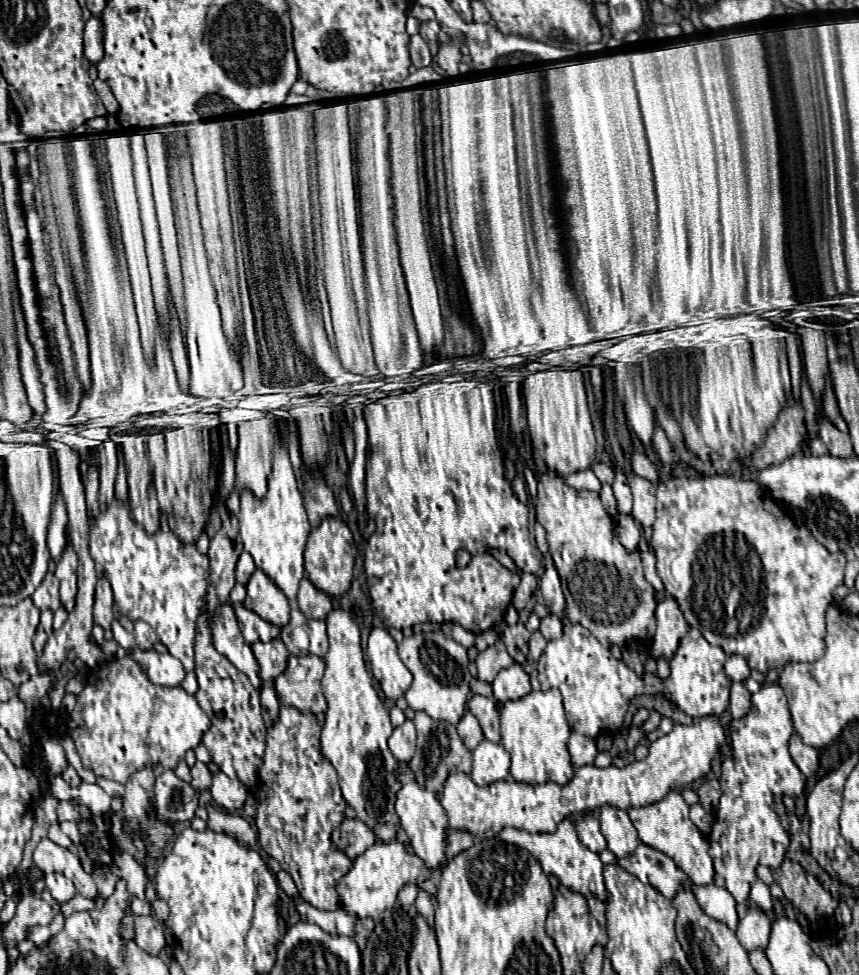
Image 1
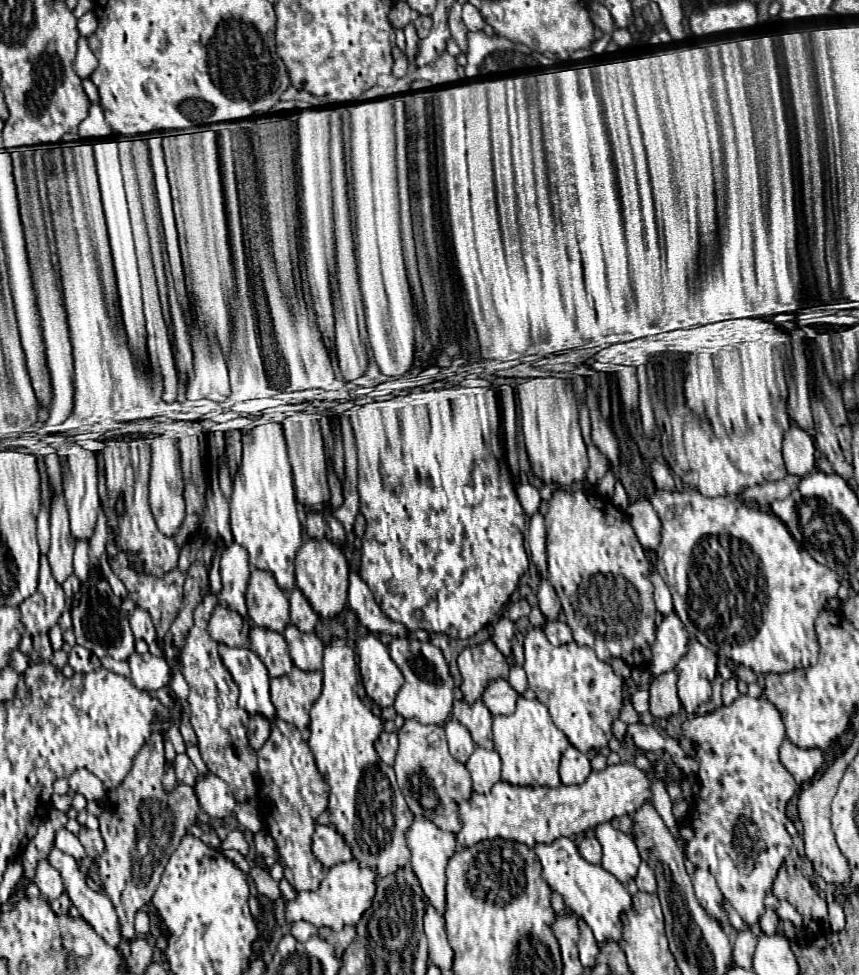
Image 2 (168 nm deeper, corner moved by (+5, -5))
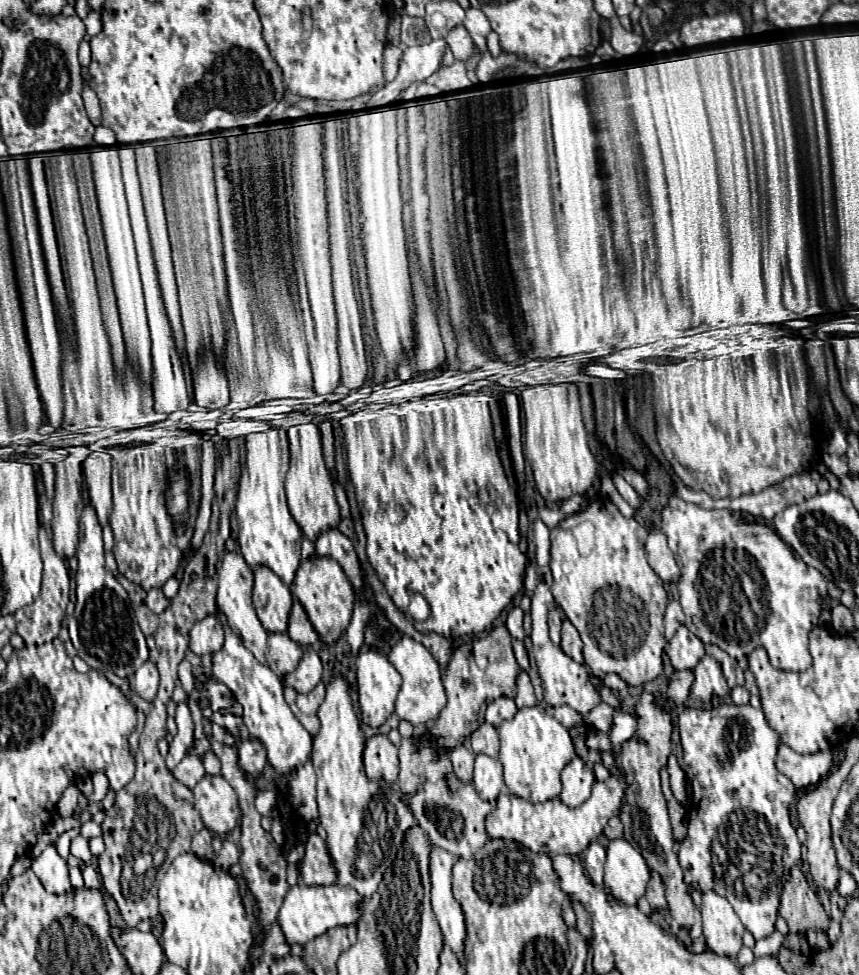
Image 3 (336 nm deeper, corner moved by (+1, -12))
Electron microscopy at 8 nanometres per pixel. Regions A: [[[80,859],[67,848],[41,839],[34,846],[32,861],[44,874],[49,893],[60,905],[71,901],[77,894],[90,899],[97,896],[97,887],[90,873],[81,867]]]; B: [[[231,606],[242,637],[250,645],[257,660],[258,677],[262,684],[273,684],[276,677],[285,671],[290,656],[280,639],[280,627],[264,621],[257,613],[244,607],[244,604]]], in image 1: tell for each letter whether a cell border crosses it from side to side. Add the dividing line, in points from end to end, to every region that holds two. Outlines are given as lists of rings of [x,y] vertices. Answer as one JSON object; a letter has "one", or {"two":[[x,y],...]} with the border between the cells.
{"A":{"two":[[44,874],[62,872],[75,885],[78,893]]},"B":{"two":[[279,638],[273,638],[267,642],[257,641],[250,645]]}}

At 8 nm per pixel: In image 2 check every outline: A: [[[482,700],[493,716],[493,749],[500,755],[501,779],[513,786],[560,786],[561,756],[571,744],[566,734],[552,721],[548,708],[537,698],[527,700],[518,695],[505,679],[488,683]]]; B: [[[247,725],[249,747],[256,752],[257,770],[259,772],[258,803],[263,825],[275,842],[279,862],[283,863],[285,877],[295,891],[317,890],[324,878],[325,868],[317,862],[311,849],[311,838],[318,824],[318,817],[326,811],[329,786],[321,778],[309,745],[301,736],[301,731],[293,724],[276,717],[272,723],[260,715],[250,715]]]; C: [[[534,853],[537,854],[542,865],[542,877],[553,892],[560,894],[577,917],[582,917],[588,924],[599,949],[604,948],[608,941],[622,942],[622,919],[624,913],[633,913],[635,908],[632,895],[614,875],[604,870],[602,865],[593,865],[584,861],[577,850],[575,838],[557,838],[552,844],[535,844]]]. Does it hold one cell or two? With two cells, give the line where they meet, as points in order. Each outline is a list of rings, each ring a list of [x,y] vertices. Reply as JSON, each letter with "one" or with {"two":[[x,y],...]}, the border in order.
{"A":{"two":[[519,695],[515,701],[515,708],[511,713],[493,716]]},"B":{"two":[[271,723],[268,737],[256,752]]},"C":"one"}

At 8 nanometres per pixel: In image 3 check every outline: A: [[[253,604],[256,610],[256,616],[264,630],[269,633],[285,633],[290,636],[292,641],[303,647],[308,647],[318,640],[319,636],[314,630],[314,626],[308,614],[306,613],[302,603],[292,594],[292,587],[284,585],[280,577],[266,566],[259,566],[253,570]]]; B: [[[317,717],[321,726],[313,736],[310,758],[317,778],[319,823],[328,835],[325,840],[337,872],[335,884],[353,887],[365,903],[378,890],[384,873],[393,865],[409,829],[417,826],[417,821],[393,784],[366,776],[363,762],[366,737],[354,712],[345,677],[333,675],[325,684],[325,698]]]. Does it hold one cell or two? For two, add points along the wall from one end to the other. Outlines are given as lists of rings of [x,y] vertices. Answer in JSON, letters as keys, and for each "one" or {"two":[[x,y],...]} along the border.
{"A":{"two":[[294,597],[288,613],[286,631]]},"B":"one"}

